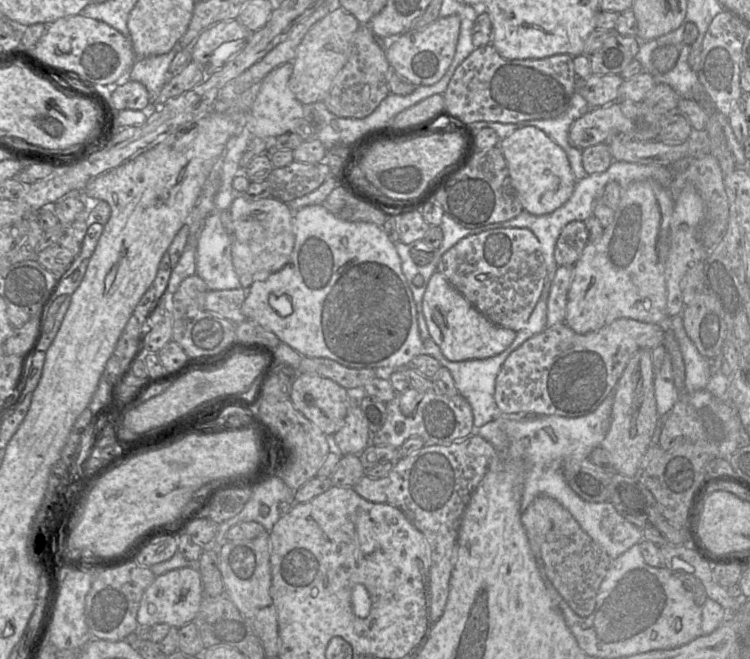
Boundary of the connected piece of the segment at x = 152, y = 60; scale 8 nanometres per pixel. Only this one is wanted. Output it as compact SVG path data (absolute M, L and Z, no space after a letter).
M177 43L165 54L137 58L127 72L128 79L140 82L146 87L150 102L156 101L164 84L174 76L170 74L169 66L181 49Z

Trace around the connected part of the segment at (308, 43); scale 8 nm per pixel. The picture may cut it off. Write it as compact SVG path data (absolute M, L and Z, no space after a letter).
M342 7L329 12L316 22L300 43L289 80L289 88L296 99L304 106L322 102L339 72L346 64L350 51L351 40L359 28L359 21Z

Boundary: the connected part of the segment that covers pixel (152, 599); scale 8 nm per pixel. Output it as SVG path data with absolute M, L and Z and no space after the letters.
M196 565L167 571L155 577L142 594L136 620L140 626L169 624L180 628L192 622L200 608L204 596L201 576Z

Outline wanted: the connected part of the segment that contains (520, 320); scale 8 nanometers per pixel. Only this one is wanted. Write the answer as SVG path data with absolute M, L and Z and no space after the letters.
M496 228L459 240L441 257L437 271L495 325L520 331L544 287L546 264L541 244L527 228Z

